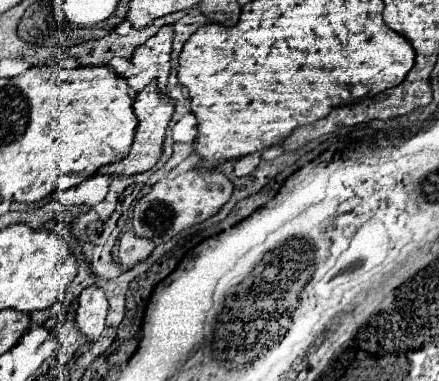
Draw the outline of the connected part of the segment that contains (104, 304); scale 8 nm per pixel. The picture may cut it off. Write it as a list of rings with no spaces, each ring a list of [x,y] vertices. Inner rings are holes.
[[[88,286],[86,290],[82,290],[78,298],[76,324],[86,338],[96,340],[102,334],[106,324],[106,314],[108,314],[108,300],[104,290],[98,286]]]

